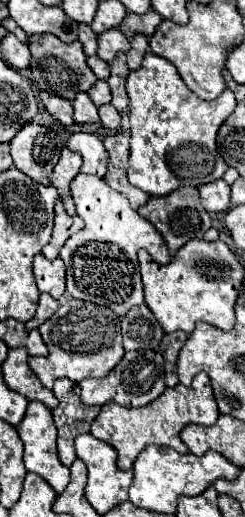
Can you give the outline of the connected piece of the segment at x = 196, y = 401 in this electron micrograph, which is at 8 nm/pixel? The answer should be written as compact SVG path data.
M200 372L194 380L192 386L186 388L182 384L174 388L166 388L158 400L152 400L150 404L142 408L122 408L120 404L104 404L96 420L92 422L92 436L98 440L104 440L106 444L114 446L118 452L118 468L120 470L130 470L136 456L148 446L168 446L174 448L180 454L188 454L188 448L180 440L180 430L188 424L214 424L218 420L218 404L210 386L210 378L206 372Z

